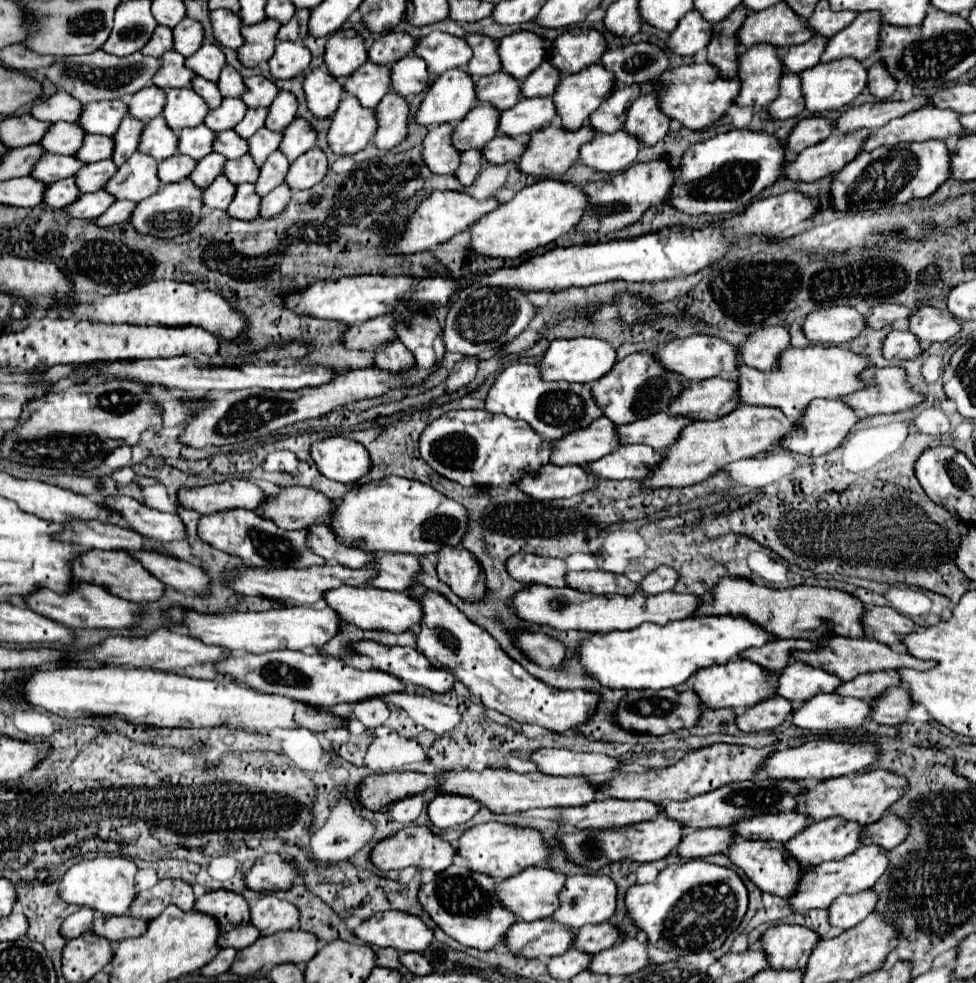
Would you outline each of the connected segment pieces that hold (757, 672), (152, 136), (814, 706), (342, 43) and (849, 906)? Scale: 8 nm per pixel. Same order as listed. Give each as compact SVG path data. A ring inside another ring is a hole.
M734 660L728 662L726 666L710 666L710 670L698 670L692 678L676 686L676 690L694 690L696 696L700 698L702 708L716 710L716 708L748 708L764 698L774 696L774 690L770 690L770 674L768 670L762 670L762 666L748 662L748 660Z
M162 116L150 120L144 128L144 134L140 138L138 150L144 154L150 154L158 160L166 160L174 154L178 154L178 134L166 126L166 120Z
M816 694L790 712L790 722L802 730L836 732L862 726L868 712L870 704L866 700L842 698L838 694Z
M350 28L338 30L326 44L324 62L328 64L330 74L336 78L348 78L354 70L368 62L368 50L364 46L362 34Z
M862 890L858 894L836 898L828 908L830 924L834 928L848 930L858 922L862 922L862 918L866 918L870 912L874 912L876 904L878 904L878 894L874 890Z

